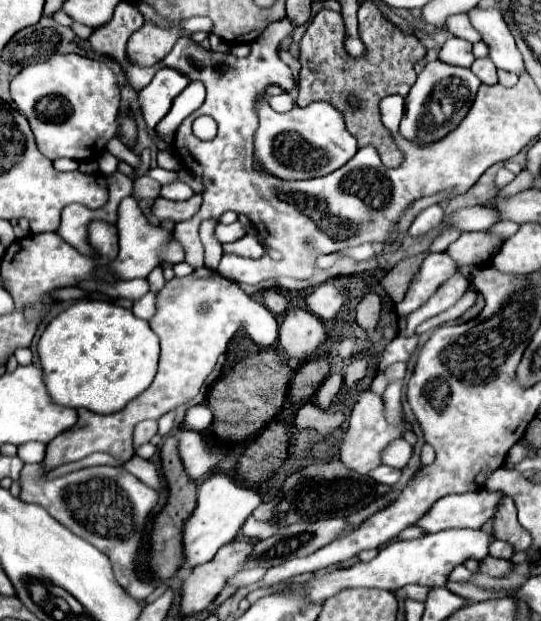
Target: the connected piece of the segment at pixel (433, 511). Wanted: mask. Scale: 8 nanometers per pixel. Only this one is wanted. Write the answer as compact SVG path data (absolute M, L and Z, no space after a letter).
M488 490L444 496L434 502L434 506L416 522L416 526L424 534L450 528L480 528L492 518L502 496L502 492Z

